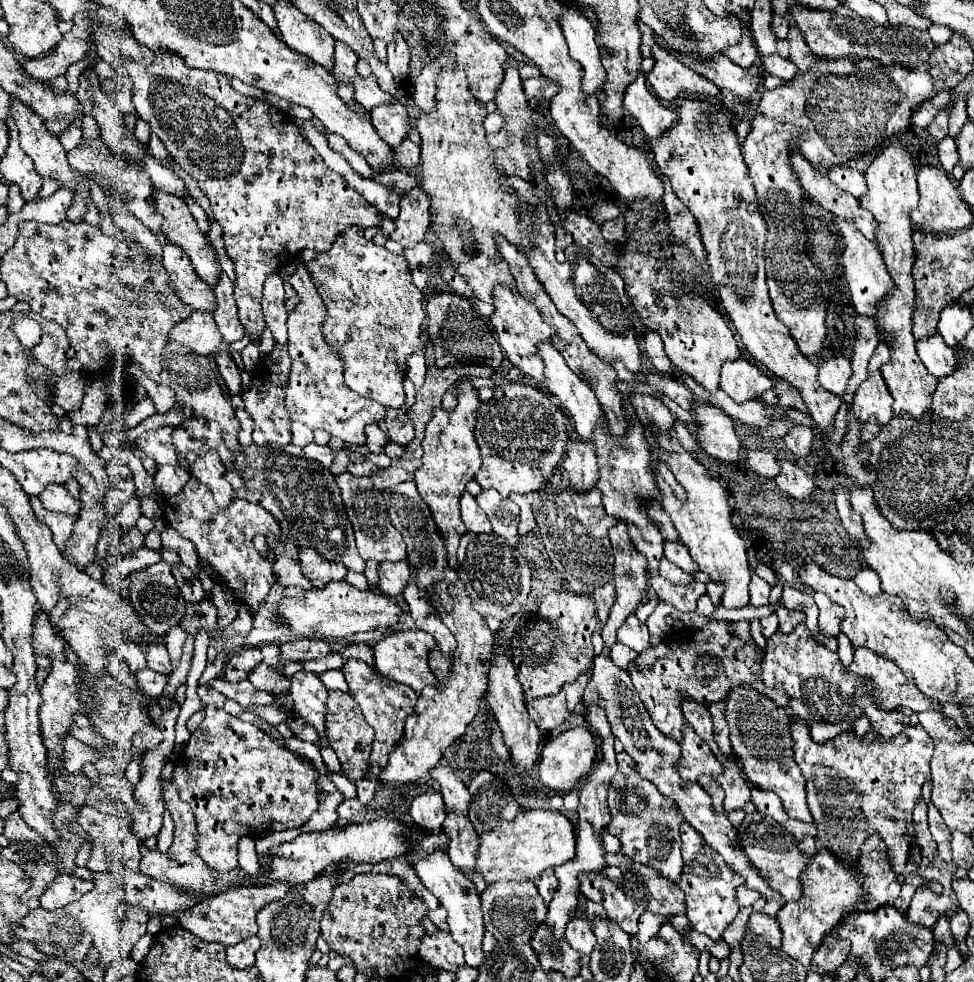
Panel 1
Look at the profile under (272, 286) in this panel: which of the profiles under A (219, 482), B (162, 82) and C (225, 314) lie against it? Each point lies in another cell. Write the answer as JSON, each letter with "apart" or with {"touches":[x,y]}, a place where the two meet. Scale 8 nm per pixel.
{"A":"apart","B":{"touches":[262,296]},"C":"apart"}

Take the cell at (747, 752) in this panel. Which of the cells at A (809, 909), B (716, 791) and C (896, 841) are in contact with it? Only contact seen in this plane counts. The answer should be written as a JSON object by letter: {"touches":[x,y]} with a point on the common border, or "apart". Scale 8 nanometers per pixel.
{"A":"apart","B":"apart","C":{"touches":[800,769]}}

